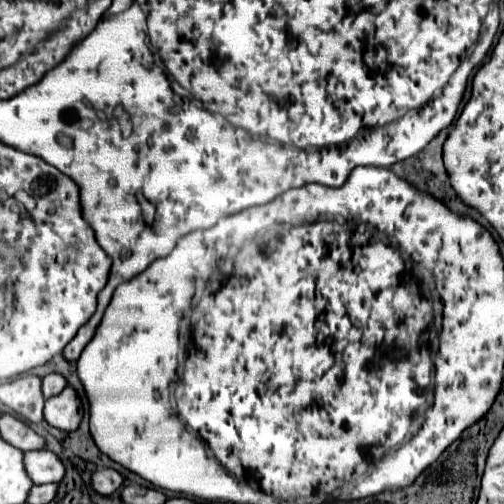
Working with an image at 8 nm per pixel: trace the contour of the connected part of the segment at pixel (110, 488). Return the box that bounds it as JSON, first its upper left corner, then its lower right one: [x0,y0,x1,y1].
[92,469,122,495]

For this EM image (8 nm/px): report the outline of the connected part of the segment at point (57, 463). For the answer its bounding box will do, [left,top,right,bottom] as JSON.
[26,449,66,485]

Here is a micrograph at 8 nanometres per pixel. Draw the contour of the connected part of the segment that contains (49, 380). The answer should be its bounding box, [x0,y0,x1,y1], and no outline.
[42,373,68,397]

